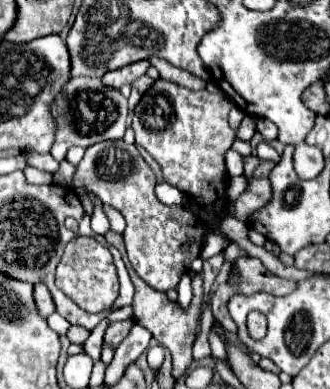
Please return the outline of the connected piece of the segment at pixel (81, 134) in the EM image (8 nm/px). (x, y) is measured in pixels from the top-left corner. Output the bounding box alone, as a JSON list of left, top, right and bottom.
[51,77,127,161]

